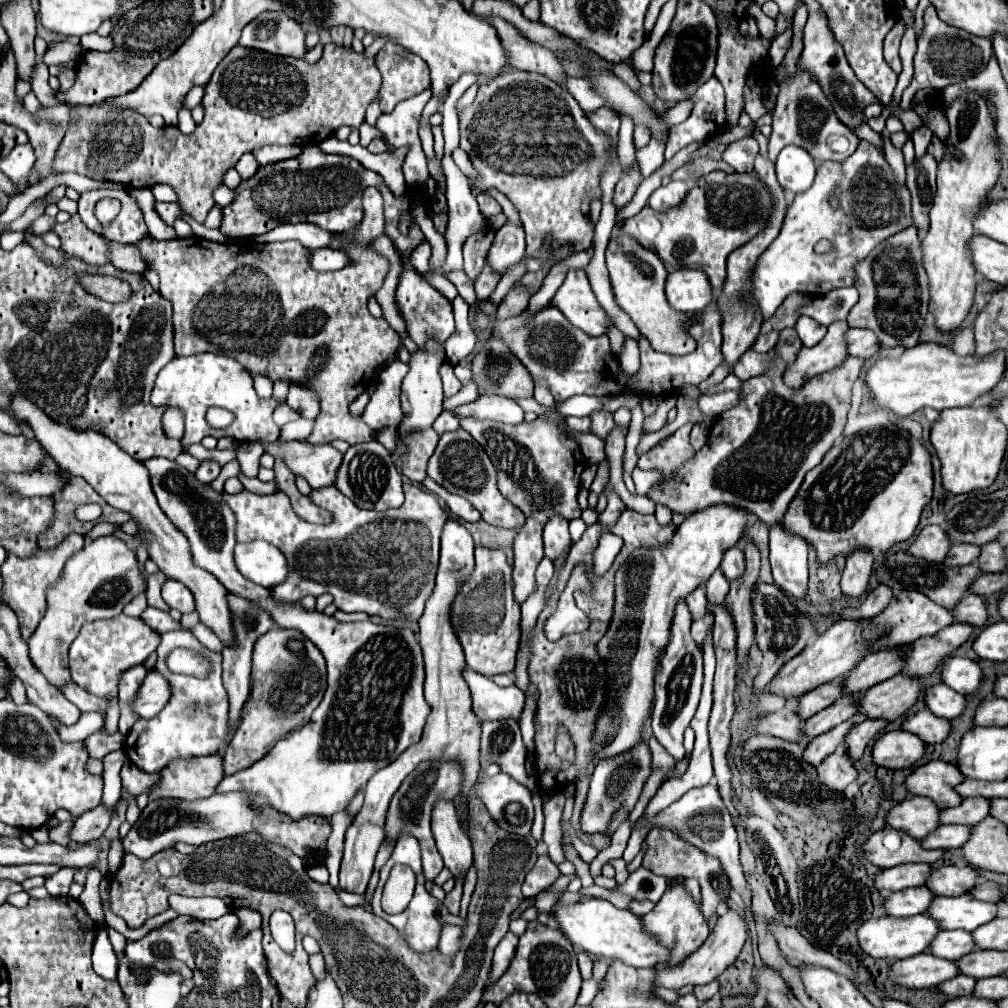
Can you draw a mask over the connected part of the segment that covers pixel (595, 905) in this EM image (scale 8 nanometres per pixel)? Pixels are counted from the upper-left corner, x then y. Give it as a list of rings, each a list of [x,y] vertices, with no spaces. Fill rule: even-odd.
[[[597,898],[581,904],[579,902],[569,906],[561,904],[561,906],[553,906],[553,912],[561,932],[575,946],[581,946],[585,952],[591,952],[595,956],[605,956],[609,960],[621,960],[623,964],[633,968],[655,968],[669,960],[671,954],[669,948],[659,944],[659,940],[643,928],[641,916],[635,916],[631,910],[615,908],[607,900]]]

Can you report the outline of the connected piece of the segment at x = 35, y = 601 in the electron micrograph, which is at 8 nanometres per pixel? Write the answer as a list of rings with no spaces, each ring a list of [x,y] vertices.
[[[73,534],[59,548],[55,548],[53,552],[39,550],[37,556],[25,558],[25,560],[9,554],[9,558],[5,560],[5,564],[1,566],[1,572],[3,572],[3,602],[9,608],[13,608],[13,612],[17,614],[19,628],[21,628],[21,640],[29,640],[29,636],[35,632],[39,620],[45,616],[45,610],[47,610],[45,590],[59,580],[65,562],[69,560],[69,556],[73,556],[75,552],[79,552],[83,548],[83,544],[85,544],[83,536]]]

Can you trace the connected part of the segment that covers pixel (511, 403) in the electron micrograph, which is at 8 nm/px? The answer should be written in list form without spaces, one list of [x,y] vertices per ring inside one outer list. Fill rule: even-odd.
[[[485,396],[479,398],[475,402],[463,404],[455,409],[455,414],[459,414],[459,418],[465,416],[477,416],[477,418],[493,418],[505,424],[521,424],[523,422],[523,410],[515,400],[509,398],[499,398],[499,396]]]

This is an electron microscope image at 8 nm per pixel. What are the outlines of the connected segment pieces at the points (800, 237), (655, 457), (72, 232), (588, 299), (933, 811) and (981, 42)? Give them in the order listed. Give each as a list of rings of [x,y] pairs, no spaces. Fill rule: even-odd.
[[[861,140],[857,150],[843,164],[819,164],[813,186],[795,196],[793,204],[787,208],[779,236],[757,260],[753,270],[751,300],[761,308],[763,318],[769,318],[791,292],[823,296],[835,288],[843,288],[845,284],[853,286],[853,266],[861,262],[881,240],[905,230],[911,224],[909,190],[895,180],[885,154],[871,142]],[[833,194],[839,200],[839,208],[829,204]],[[821,238],[829,238],[835,252],[815,254],[813,246]]]
[[[693,424],[681,426],[673,436],[669,436],[663,444],[655,446],[647,454],[643,454],[637,460],[637,468],[649,470],[649,468],[659,468],[663,470],[663,480],[669,480],[669,476],[689,458],[693,458],[693,450],[689,446],[689,432]]]
[[[71,216],[69,222],[57,224],[55,232],[61,238],[61,248],[85,260],[91,266],[105,266],[109,264],[109,256],[93,256],[93,230],[89,230],[79,216]]]
[[[569,270],[563,286],[553,298],[553,306],[557,306],[573,326],[581,328],[589,336],[607,334],[613,324],[597,302],[585,270]]]
[[[919,796],[905,798],[903,802],[895,804],[885,816],[887,826],[901,830],[917,840],[933,832],[939,826],[937,820],[939,820],[939,808],[931,800]]]
[[[927,6],[925,16],[923,16],[923,30],[917,36],[917,54],[915,54],[915,74],[911,84],[905,88],[899,106],[903,110],[911,109],[911,98],[913,92],[925,86],[943,90],[949,84],[959,84],[971,76],[975,76],[991,58],[993,48],[991,48],[991,40],[989,38],[979,38],[973,36],[969,32],[963,32],[959,28],[953,28],[949,24],[945,24],[933,6]]]

